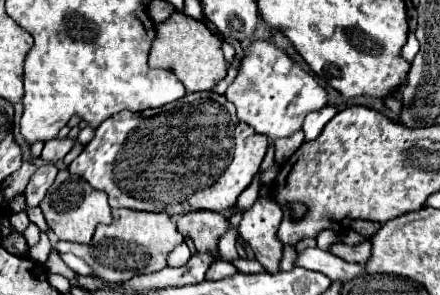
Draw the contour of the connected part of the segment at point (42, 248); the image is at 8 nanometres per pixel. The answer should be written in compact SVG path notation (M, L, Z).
M40 232L40 242L38 242L34 248L30 248L30 258L36 260L36 262L42 262L42 264L44 264L46 256L50 254L50 250L52 250L52 244L50 244L46 232Z

